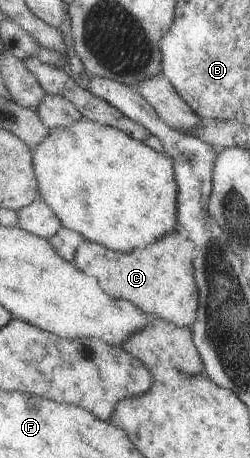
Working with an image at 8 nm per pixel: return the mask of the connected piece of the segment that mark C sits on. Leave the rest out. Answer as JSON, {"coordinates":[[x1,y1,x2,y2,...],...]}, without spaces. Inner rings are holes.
{"coordinates":[[180,230,178,232,170,232,166,236,162,235,162,240,152,242,146,245,144,250,134,250,134,252,112,252,105,246,86,239,78,246,76,252,76,260,73,262,82,272,89,273,98,279,101,288,116,299,128,300,138,308,142,308,142,312,153,314,165,321,170,321,176,326,188,326,195,321,196,308,198,306,198,289,194,282,194,268,192,268,192,250,194,245,186,234]]}

